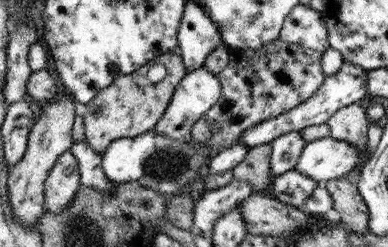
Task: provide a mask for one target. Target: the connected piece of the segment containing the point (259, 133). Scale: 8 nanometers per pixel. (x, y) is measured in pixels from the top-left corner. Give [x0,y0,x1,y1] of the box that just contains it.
[237,62,368,148]

